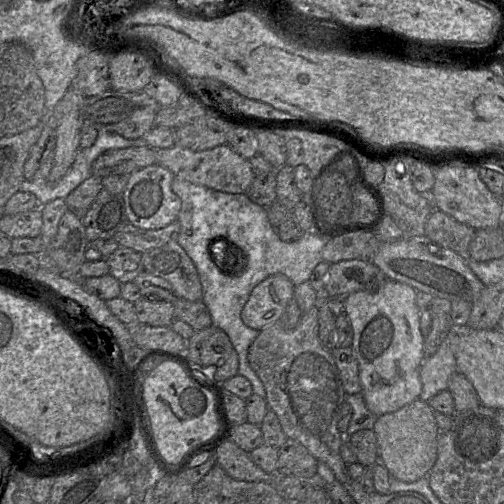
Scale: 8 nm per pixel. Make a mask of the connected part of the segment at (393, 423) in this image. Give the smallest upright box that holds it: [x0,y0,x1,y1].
[373,399,440,483]

